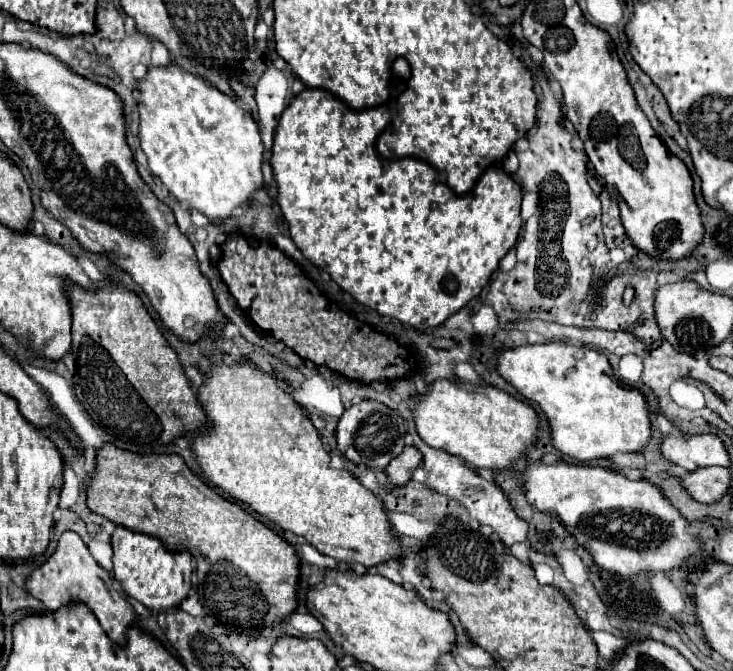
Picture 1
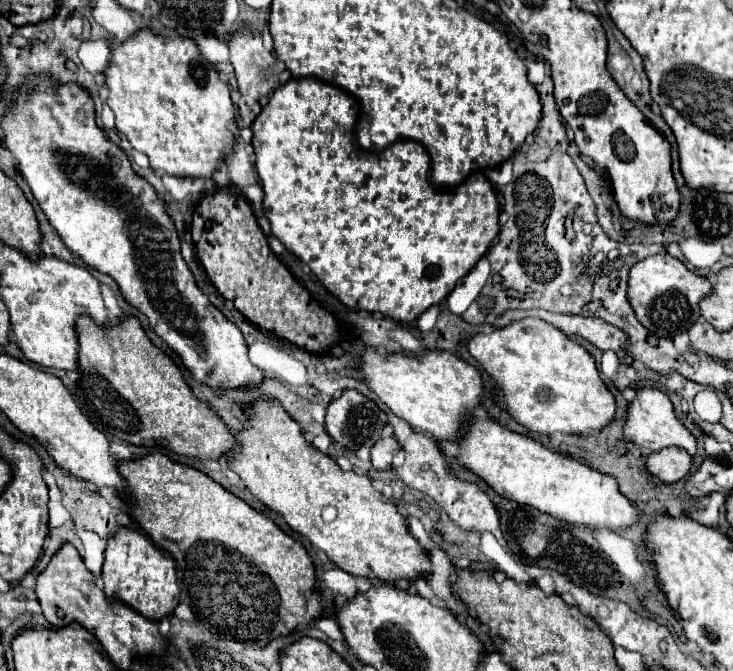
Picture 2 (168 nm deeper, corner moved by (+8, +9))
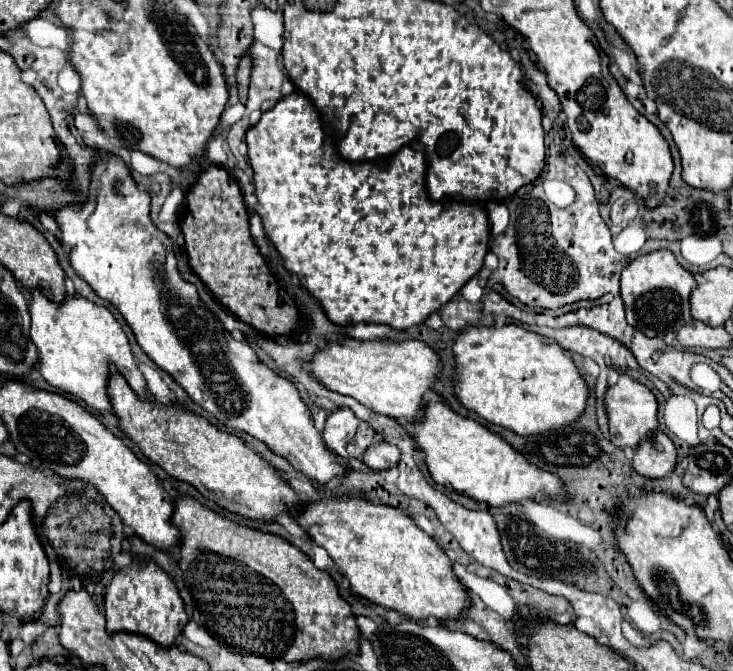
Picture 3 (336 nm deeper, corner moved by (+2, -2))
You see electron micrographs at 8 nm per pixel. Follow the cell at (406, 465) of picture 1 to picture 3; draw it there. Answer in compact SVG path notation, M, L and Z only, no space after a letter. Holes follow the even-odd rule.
M376 442L366 448L362 454L362 462L372 470L384 470L396 466L400 460L400 450L388 442Z

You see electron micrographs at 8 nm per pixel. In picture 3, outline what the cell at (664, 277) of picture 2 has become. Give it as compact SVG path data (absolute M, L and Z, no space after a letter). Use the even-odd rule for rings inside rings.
M654 250L628 262L620 274L620 296L624 300L626 320L646 336L664 336L666 330L678 330L692 320L690 316L690 292L694 288L694 276L680 266L676 256L666 250Z

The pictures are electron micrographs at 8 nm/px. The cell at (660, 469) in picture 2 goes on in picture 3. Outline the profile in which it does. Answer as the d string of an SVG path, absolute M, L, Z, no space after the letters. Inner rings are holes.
M660 430L644 438L634 450L632 466L642 476L662 478L668 472L672 472L674 464L676 464L676 448L672 440Z

